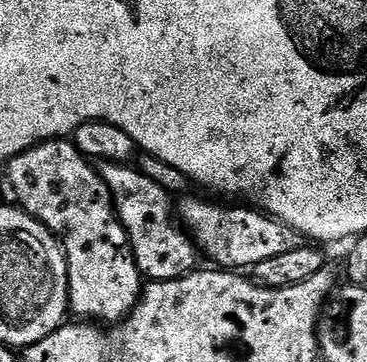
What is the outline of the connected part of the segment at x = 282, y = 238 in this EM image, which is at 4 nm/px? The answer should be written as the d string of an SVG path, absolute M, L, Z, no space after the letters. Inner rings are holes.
M183 196L177 202L177 220L184 226L201 256L205 260L207 257L210 260L207 262L223 271L250 271L256 263L264 263L264 259L273 259L275 255L296 251L304 244L301 233L253 207L225 209L222 205L209 205L194 196Z

